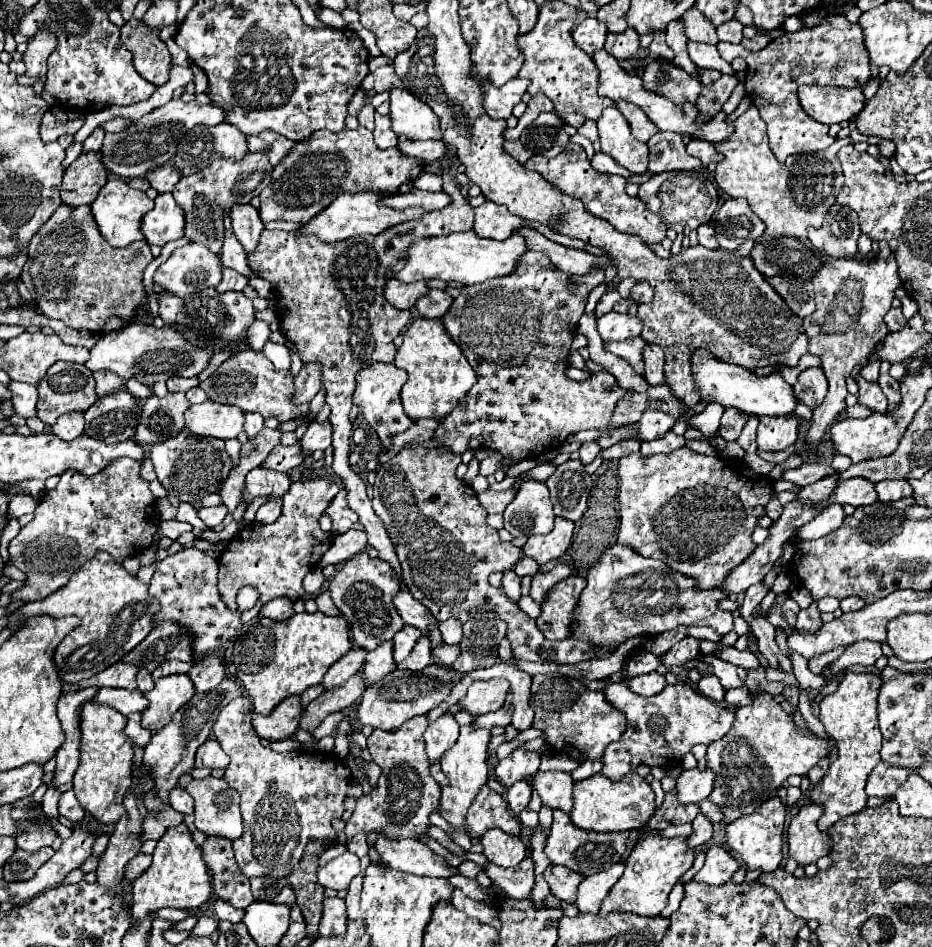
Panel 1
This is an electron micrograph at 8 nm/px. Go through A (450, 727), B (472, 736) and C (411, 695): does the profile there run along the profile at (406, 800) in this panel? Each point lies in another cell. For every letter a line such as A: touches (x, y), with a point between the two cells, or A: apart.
A: touches (424, 743)
B: touches (439, 799)
C: touches (401, 725)

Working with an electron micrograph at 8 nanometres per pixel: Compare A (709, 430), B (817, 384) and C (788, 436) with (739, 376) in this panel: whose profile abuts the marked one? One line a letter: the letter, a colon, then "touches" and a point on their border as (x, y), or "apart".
A: touches (719, 403)
B: touches (794, 394)
C: touches (776, 415)

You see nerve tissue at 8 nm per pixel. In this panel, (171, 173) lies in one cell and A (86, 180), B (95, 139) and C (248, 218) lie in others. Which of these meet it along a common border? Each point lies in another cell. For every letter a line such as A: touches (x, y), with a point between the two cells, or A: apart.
A: apart
B: apart
C: apart

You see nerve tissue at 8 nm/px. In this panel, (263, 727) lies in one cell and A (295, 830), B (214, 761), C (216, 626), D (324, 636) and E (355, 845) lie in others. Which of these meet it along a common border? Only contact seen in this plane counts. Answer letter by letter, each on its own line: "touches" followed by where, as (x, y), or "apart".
A: touches (252, 725)
B: apart
C: apart
D: touches (275, 707)
E: apart

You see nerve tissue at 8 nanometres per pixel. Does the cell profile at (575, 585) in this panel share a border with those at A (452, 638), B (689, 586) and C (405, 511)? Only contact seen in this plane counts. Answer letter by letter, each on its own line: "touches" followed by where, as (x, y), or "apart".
A: apart
B: touches (576, 606)
C: touches (539, 630)

